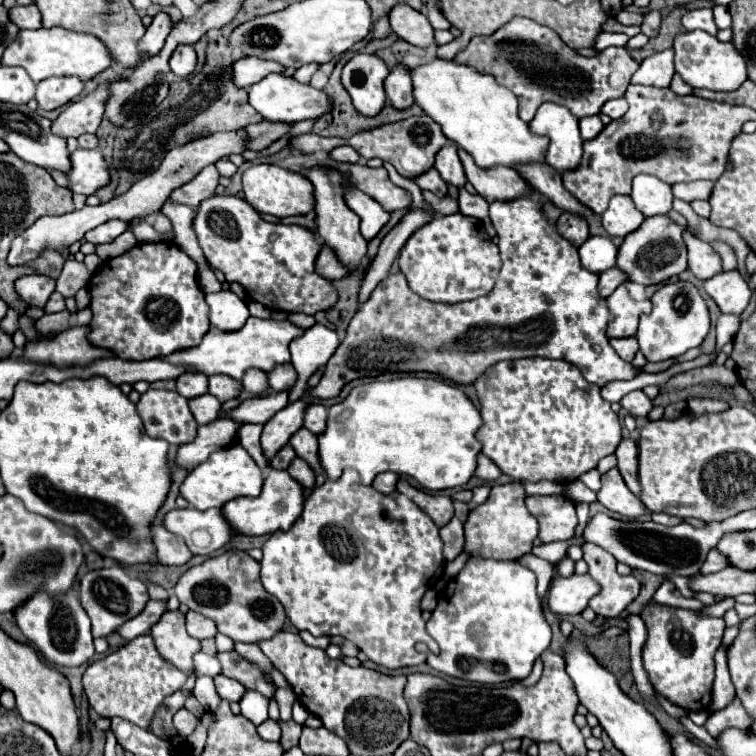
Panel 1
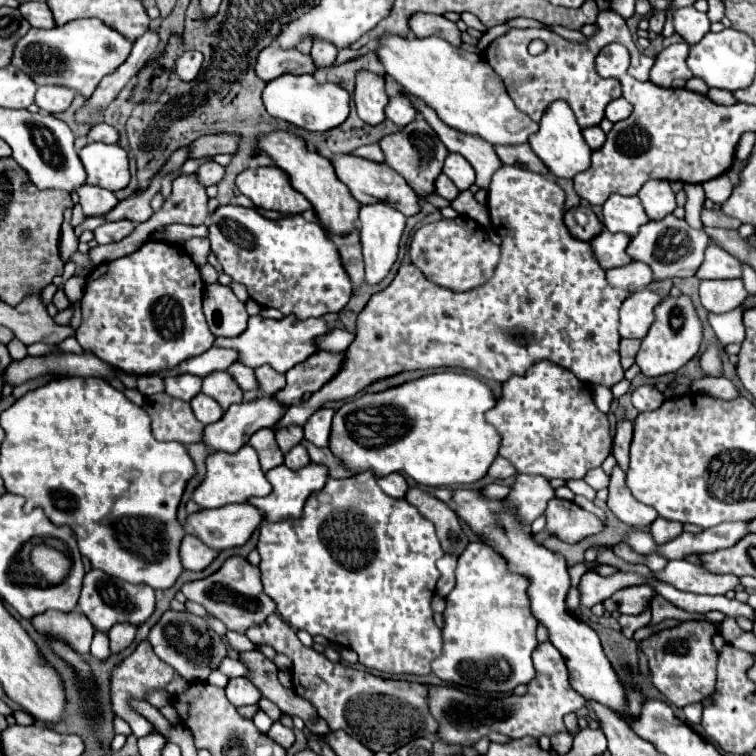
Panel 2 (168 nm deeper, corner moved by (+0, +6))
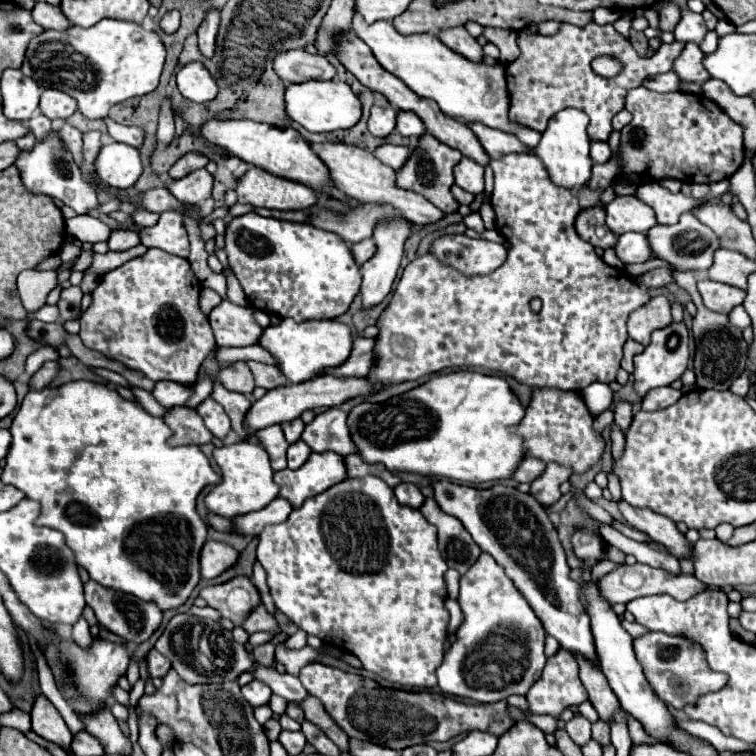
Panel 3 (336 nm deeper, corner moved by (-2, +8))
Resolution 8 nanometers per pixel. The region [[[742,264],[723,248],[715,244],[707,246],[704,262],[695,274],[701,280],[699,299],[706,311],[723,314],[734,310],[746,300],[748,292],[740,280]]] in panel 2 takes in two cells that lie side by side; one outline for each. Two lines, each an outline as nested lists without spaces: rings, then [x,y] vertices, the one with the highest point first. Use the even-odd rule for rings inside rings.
[[[710,244],[706,248],[704,262],[695,275],[700,280],[740,279],[742,264],[733,254],[728,254],[715,244]]]
[[[740,279],[700,281],[700,303],[709,313],[730,312],[742,305],[746,297],[748,292]]]

